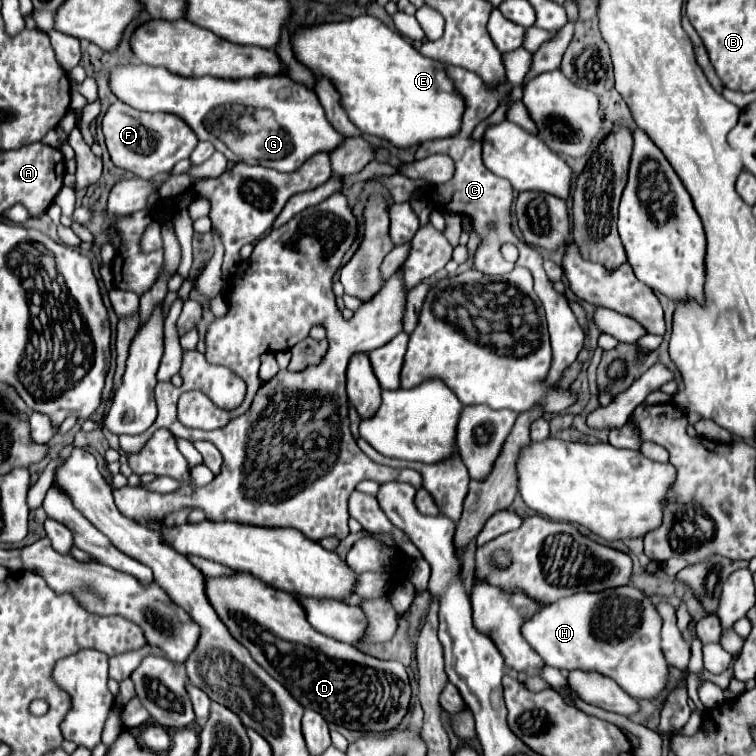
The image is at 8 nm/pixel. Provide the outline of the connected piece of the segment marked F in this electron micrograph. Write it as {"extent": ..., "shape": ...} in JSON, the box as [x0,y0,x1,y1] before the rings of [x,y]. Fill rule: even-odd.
{"extent":[101,102,197,180],"shape":[[[113,102],[109,106],[109,110],[101,120],[101,128],[115,166],[129,170],[145,180],[153,178],[155,174],[169,172],[179,160],[189,158],[189,154],[197,146],[193,130],[179,116],[167,112],[139,112],[121,102]]]}

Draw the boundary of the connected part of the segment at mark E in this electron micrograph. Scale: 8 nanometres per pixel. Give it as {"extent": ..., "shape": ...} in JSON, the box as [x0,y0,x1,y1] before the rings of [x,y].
{"extent":[291,14,465,146],"shape":[[[363,14],[343,22],[325,22],[317,26],[297,28],[291,38],[293,56],[313,72],[315,78],[327,78],[339,92],[341,106],[349,120],[363,132],[389,140],[395,146],[413,146],[435,138],[447,138],[459,132],[465,110],[461,94],[445,74],[439,60],[425,58],[403,36],[389,30],[379,18]]]}

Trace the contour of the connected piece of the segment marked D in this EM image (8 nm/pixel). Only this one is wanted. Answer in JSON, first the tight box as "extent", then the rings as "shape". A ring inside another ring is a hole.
{"extent":[205,572,411,732],"shape":[[[235,572],[233,576],[205,576],[205,596],[209,596],[209,604],[213,604],[231,636],[251,652],[253,660],[279,680],[301,706],[319,712],[327,722],[351,730],[385,732],[407,714],[411,700],[407,668],[393,660],[377,660],[351,644],[315,632],[289,592],[263,584],[249,572]]]}

